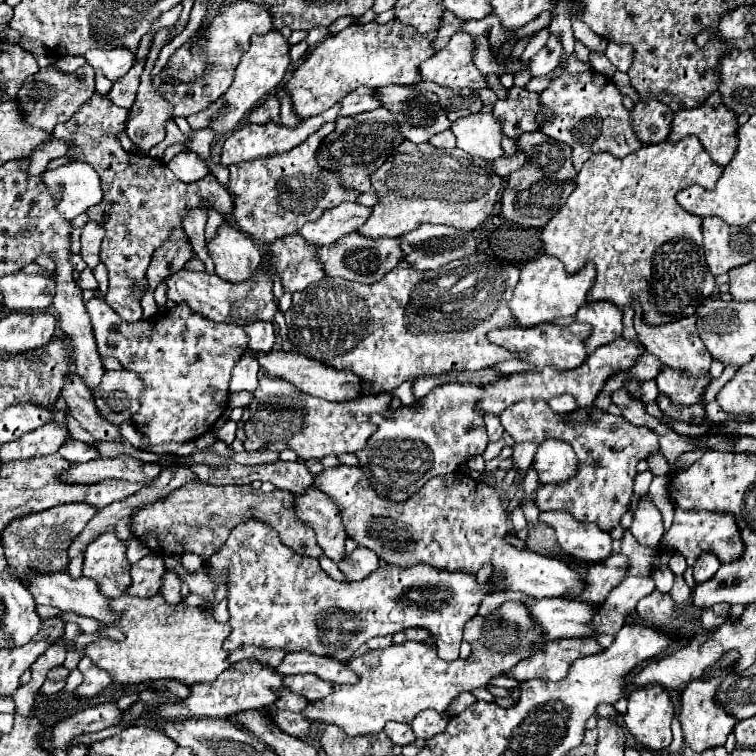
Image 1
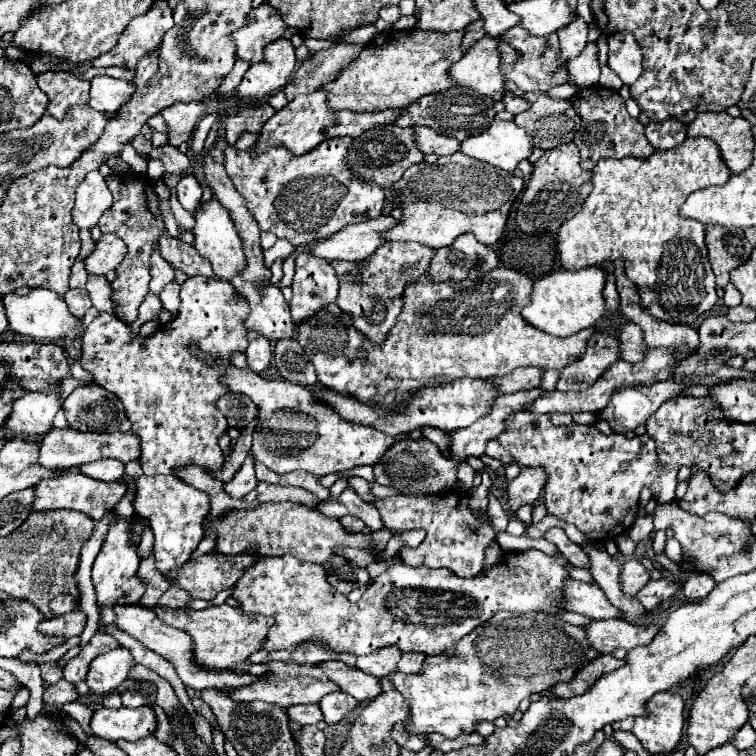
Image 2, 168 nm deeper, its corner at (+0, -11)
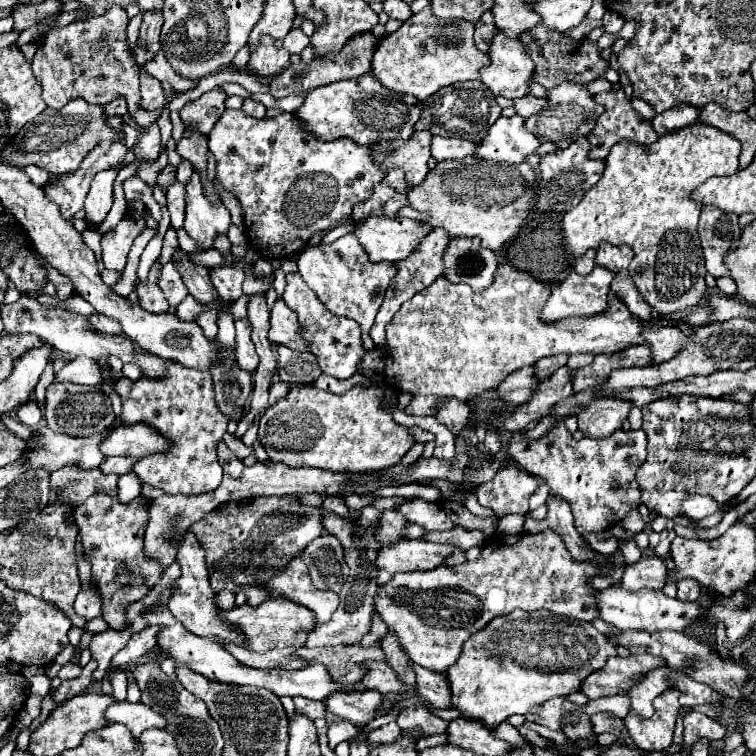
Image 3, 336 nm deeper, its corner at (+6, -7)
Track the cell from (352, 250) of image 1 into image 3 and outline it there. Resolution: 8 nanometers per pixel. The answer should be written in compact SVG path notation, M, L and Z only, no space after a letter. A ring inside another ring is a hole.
M441 228L431 230L431 232L415 246L415 250L411 252L411 256L407 256L405 260L395 262L397 274L393 276L393 280L391 280L387 292L385 292L385 312L379 312L379 314L377 314L377 324L371 328L371 338L373 338L375 346L381 346L381 344L385 342L385 328L387 328L387 324L391 322L391 318L395 316L395 312L401 308L401 304L403 304L405 300L409 300L415 292L421 292L423 288L427 288L435 278L439 278L439 276L443 274L441 256L443 256L443 250L447 248L447 242L449 242L447 232L443 232Z

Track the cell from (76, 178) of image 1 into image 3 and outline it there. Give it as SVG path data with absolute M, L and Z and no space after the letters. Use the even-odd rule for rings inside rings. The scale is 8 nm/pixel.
M115 168L95 174L95 178L91 182L91 190L85 198L85 220L93 222L93 224L103 222L103 218L111 210L113 182L115 182L117 174L118 171Z

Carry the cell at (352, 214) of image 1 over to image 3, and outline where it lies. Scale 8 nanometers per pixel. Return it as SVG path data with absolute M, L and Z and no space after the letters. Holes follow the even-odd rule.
M369 216L353 222L353 234L369 254L371 262L395 262L411 254L415 244L431 228L423 228L417 220Z

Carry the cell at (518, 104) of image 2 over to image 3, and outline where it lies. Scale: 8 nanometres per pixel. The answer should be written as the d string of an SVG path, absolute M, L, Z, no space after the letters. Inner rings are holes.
M523 96L523 98L515 100L513 108L517 110L517 114L519 114L521 118L529 118L529 116L537 114L537 112L539 112L539 110L543 108L543 104L545 104L545 100L543 100L543 98L533 98L533 96Z

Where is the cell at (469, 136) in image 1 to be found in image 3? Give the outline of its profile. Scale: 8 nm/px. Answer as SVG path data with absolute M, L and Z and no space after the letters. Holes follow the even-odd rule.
M501 116L475 146L475 156L493 162L507 162L511 166L521 164L525 156L539 146L539 140L523 128L523 122L521 116Z

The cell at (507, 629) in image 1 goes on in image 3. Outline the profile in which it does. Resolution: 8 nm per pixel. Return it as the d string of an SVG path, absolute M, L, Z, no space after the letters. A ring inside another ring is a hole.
M515 610L507 616L491 620L485 628L475 632L463 642L459 660L445 670L451 690L451 708L461 712L463 718L481 720L485 726L499 726L513 714L527 714L533 704L543 704L553 696L567 696L579 690L579 684L595 670L603 668L609 656L615 656L615 646L605 634L597 632L589 622L555 616L553 612L521 612Z

